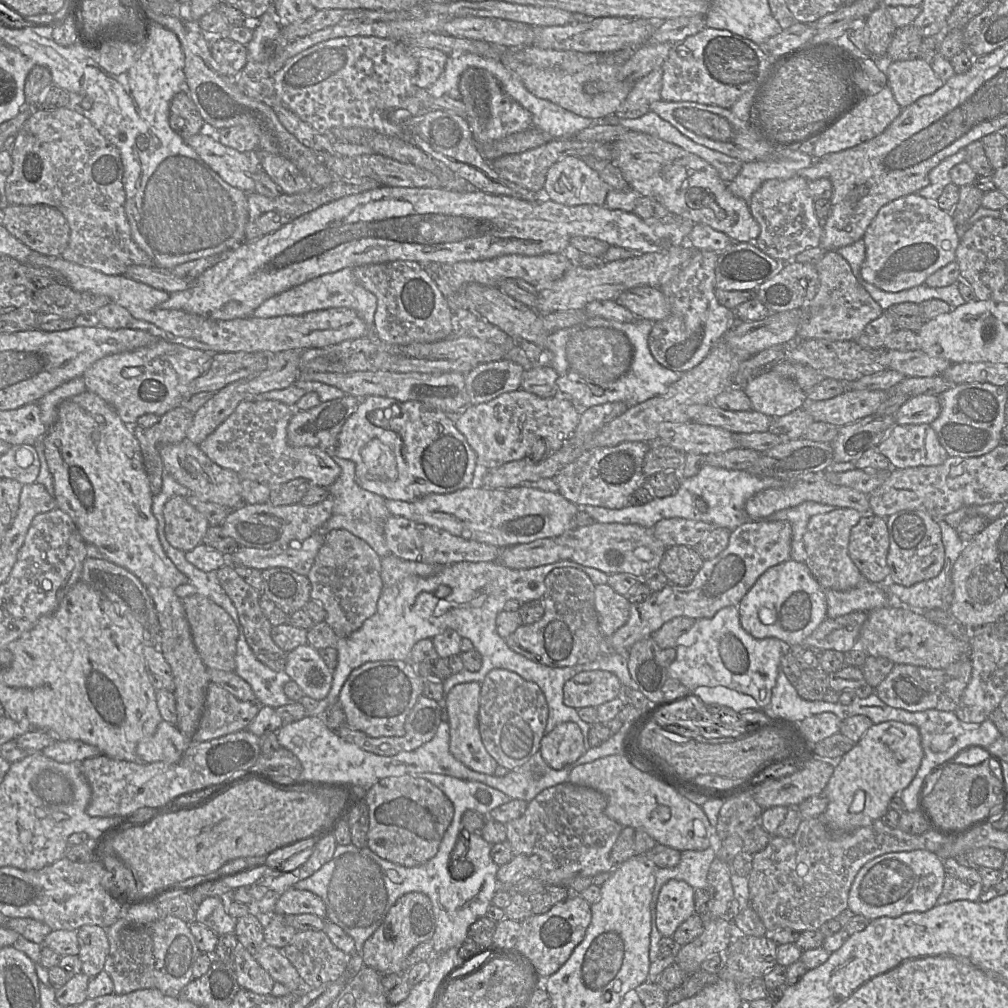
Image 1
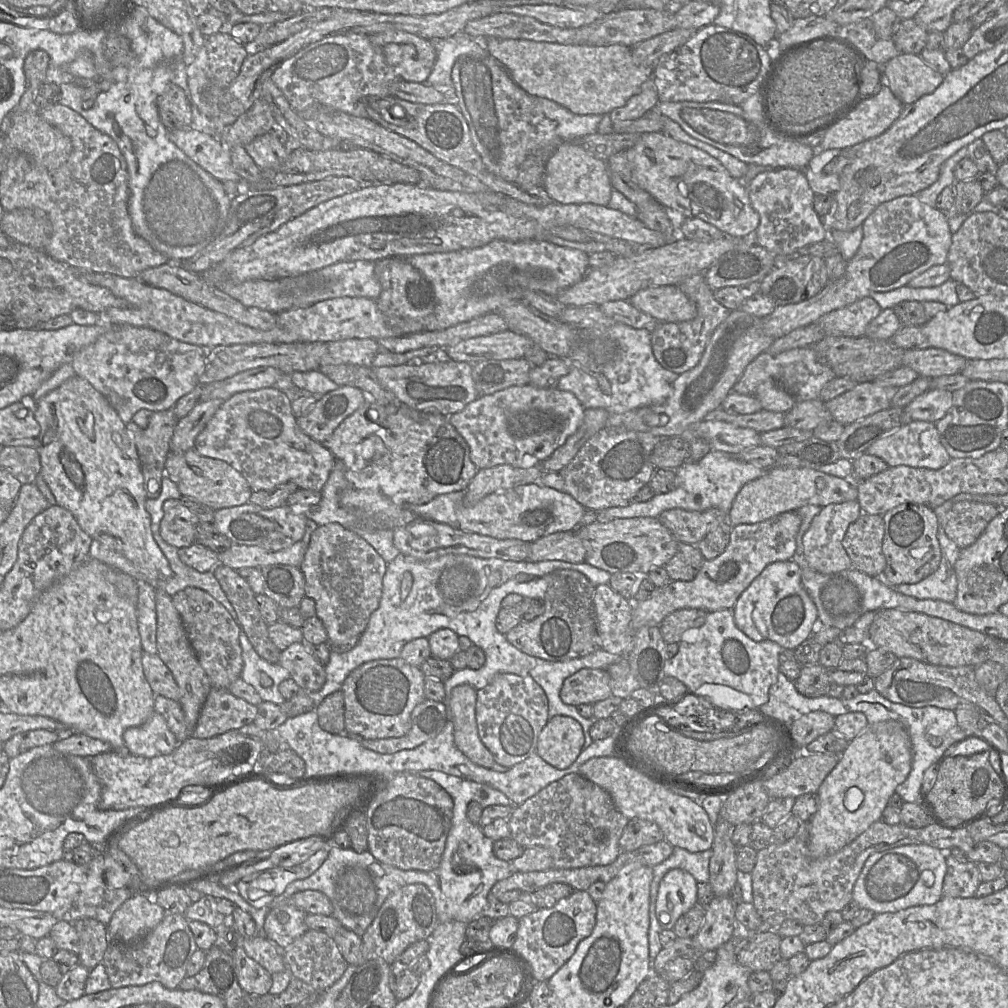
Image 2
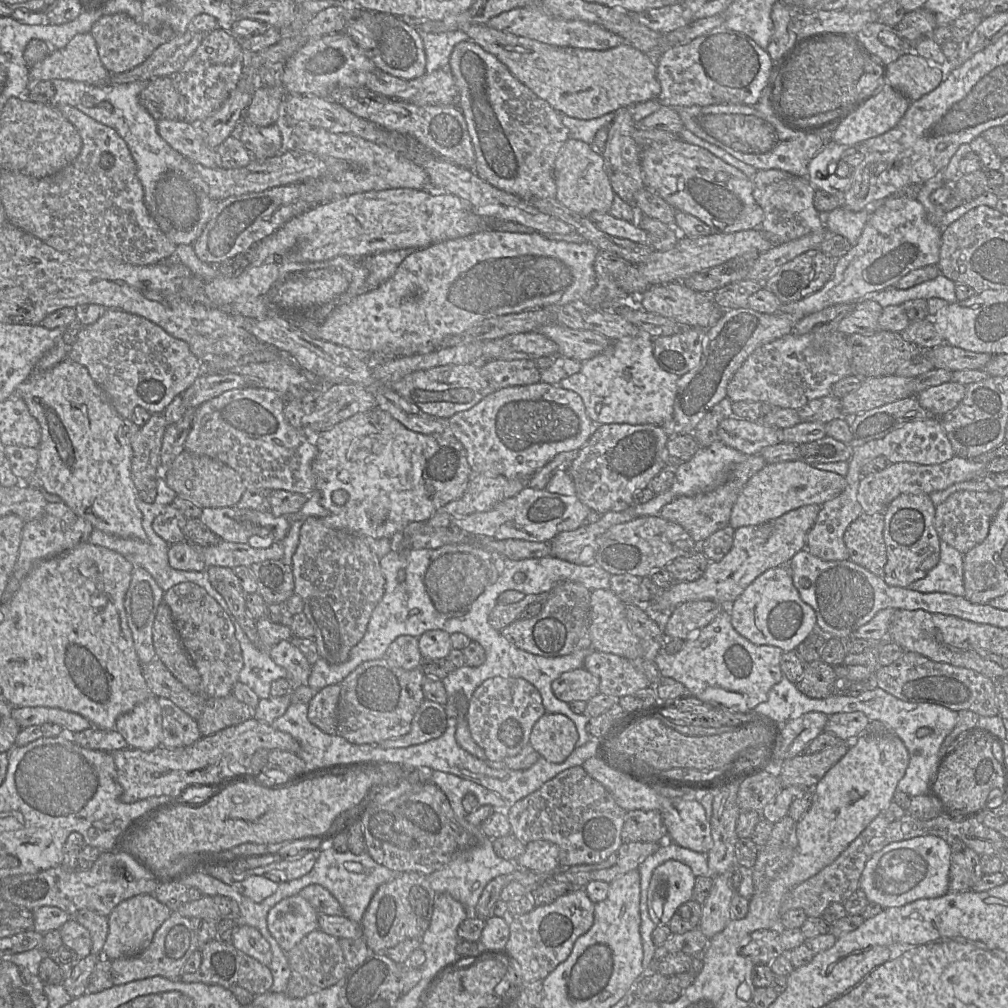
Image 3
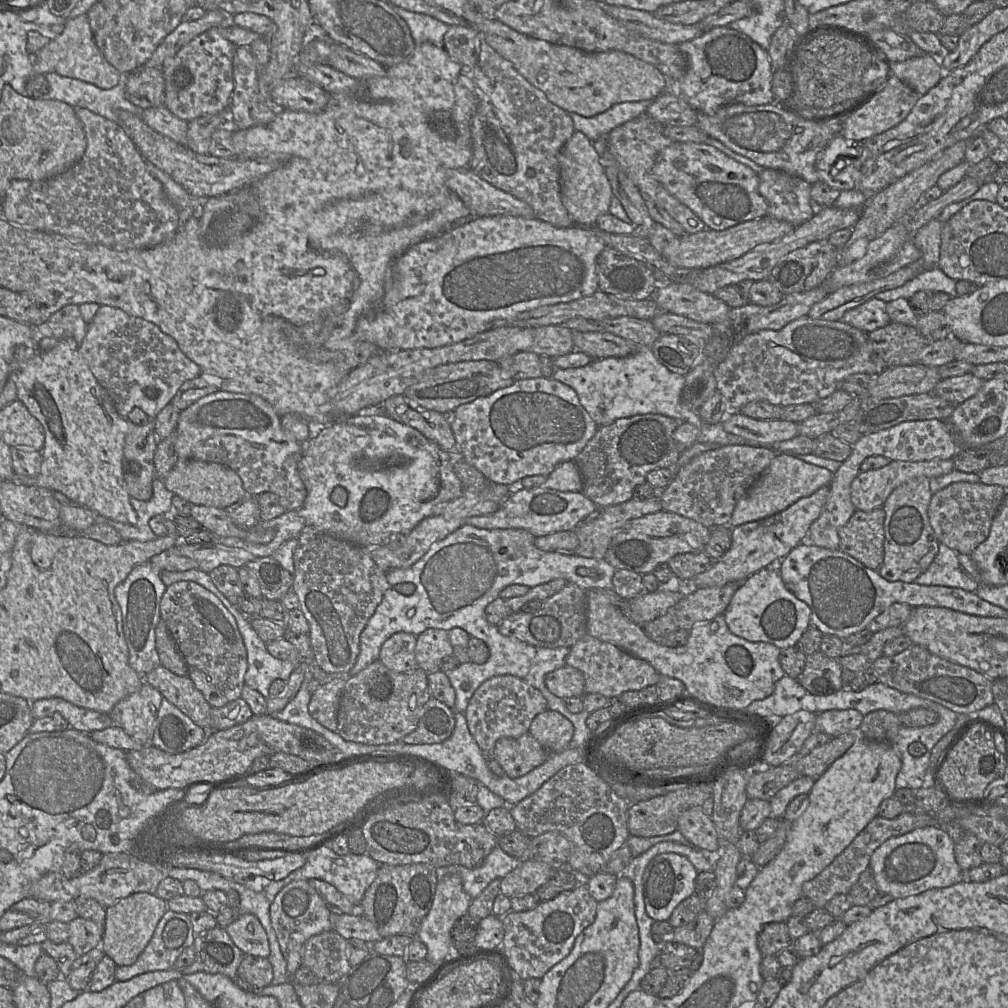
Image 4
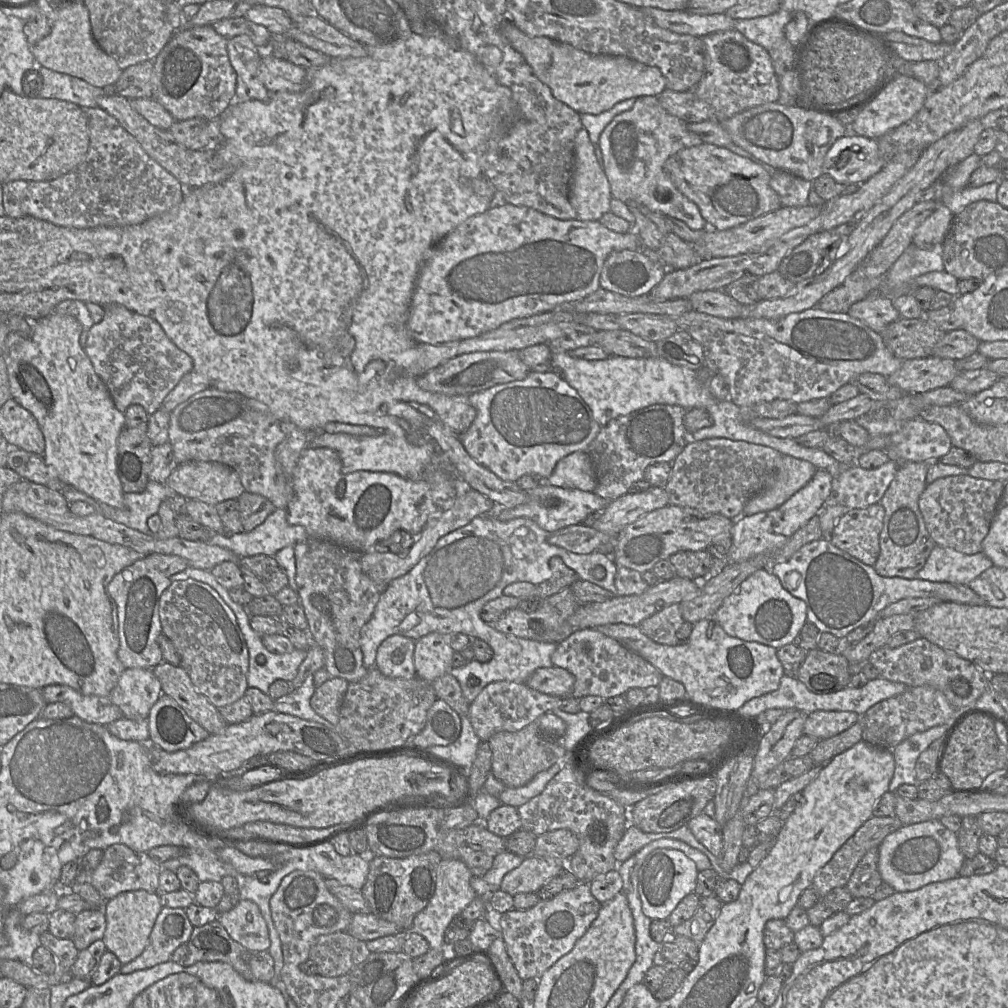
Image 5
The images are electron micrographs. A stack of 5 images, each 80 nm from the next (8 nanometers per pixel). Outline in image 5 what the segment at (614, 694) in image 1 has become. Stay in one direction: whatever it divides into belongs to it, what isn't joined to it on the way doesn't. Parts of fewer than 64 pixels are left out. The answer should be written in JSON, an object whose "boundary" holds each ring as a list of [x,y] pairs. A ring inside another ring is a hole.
{"boundary":[[[551,666],[538,668],[526,680],[526,685],[536,691],[556,697],[570,697],[575,678],[568,670]]]}

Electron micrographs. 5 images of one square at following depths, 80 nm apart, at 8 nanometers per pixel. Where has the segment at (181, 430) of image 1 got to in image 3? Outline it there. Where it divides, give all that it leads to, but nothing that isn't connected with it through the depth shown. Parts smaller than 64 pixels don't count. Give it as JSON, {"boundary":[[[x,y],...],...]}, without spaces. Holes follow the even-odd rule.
{"boundary":[[[164,413],[152,414],[143,426],[126,421],[132,447],[131,475],[138,498],[153,503],[157,496],[157,480],[163,476],[161,467],[162,440],[168,424]]]}

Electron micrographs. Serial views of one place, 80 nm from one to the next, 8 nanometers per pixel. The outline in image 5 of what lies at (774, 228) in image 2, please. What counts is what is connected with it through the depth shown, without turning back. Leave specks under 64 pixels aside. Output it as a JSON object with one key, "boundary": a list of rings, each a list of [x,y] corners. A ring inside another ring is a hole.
{"boundary":[[[785,170],[771,172],[770,186],[778,194],[781,207],[801,207],[809,204],[808,196],[813,182]]]}

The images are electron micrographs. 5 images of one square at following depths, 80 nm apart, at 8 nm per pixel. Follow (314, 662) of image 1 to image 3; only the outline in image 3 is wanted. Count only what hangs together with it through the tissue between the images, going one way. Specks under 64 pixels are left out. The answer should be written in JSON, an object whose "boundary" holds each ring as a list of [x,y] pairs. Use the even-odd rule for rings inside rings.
{"boundary":[[[283,640],[273,646],[269,655],[271,659],[288,672],[288,678],[293,684],[293,690],[301,685],[308,685],[312,665],[302,652],[289,640]]]}

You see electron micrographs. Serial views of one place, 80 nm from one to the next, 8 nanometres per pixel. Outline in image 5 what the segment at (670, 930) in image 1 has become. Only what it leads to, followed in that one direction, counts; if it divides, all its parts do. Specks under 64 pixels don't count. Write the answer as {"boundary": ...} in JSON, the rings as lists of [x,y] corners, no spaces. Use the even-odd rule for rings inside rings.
{"boundary":[[[662,848],[652,851],[638,873],[643,913],[652,920],[666,920],[679,902],[695,891],[698,873],[695,862],[679,850]]]}

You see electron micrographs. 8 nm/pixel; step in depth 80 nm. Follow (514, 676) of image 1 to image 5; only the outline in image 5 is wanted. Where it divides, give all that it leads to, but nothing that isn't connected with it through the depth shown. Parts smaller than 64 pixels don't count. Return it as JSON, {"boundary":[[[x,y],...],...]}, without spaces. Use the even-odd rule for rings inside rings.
{"boundary":[[[502,680],[489,683],[470,704],[468,717],[481,741],[501,731],[516,732],[546,712],[560,708],[563,697],[545,694],[528,687],[525,683]]]}

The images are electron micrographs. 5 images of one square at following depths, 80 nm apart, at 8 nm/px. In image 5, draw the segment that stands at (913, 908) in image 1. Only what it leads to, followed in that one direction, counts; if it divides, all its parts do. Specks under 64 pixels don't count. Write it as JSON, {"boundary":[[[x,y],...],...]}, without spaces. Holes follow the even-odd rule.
{"boundary":[[[938,820],[903,825],[884,838],[879,845],[878,855],[882,880],[896,892],[913,891],[929,883],[957,877],[966,860],[959,848],[957,834]]]}

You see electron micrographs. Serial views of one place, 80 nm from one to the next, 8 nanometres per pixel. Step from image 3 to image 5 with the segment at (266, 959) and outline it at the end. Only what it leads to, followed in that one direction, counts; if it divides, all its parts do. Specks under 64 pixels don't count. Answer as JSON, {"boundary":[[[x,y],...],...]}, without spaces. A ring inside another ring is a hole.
{"boundary":[[[240,900],[231,910],[219,914],[217,920],[229,936],[251,952],[267,951],[270,938],[259,907],[250,900]]]}

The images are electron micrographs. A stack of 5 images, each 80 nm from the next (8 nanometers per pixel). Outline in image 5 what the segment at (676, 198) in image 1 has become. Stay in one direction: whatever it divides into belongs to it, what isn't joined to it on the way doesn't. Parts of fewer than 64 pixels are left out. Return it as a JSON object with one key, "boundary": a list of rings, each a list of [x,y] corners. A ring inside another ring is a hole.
{"boundary":[[[703,142],[696,146],[684,148],[668,158],[664,169],[675,187],[697,205],[702,217],[707,222],[707,227],[710,229],[723,231],[733,228],[781,207],[778,194],[769,184],[771,174],[761,165],[734,154],[724,147]]]}

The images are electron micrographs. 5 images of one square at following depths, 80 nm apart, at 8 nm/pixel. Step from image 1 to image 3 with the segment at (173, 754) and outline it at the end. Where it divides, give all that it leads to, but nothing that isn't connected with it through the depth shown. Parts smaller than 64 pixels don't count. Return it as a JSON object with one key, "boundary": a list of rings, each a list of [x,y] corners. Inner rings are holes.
{"boundary":[[[150,695],[130,712],[119,716],[115,723],[115,729],[126,740],[129,748],[151,751],[160,747],[162,740],[162,712],[157,697]]]}

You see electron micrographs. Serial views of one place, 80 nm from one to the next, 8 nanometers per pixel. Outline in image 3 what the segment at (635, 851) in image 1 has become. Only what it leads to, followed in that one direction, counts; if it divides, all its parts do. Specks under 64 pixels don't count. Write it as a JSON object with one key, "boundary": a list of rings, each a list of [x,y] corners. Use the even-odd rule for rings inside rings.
{"boundary":[[[631,810],[625,814],[621,837],[623,843],[655,842],[668,836],[662,815],[657,810]]]}

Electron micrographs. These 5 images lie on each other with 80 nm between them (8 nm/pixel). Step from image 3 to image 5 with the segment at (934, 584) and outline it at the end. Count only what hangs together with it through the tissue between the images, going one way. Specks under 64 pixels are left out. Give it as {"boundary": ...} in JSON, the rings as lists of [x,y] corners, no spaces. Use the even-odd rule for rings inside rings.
{"boundary":[[[936,545],[916,578],[968,586],[992,565],[992,561],[983,552],[966,555]]]}

